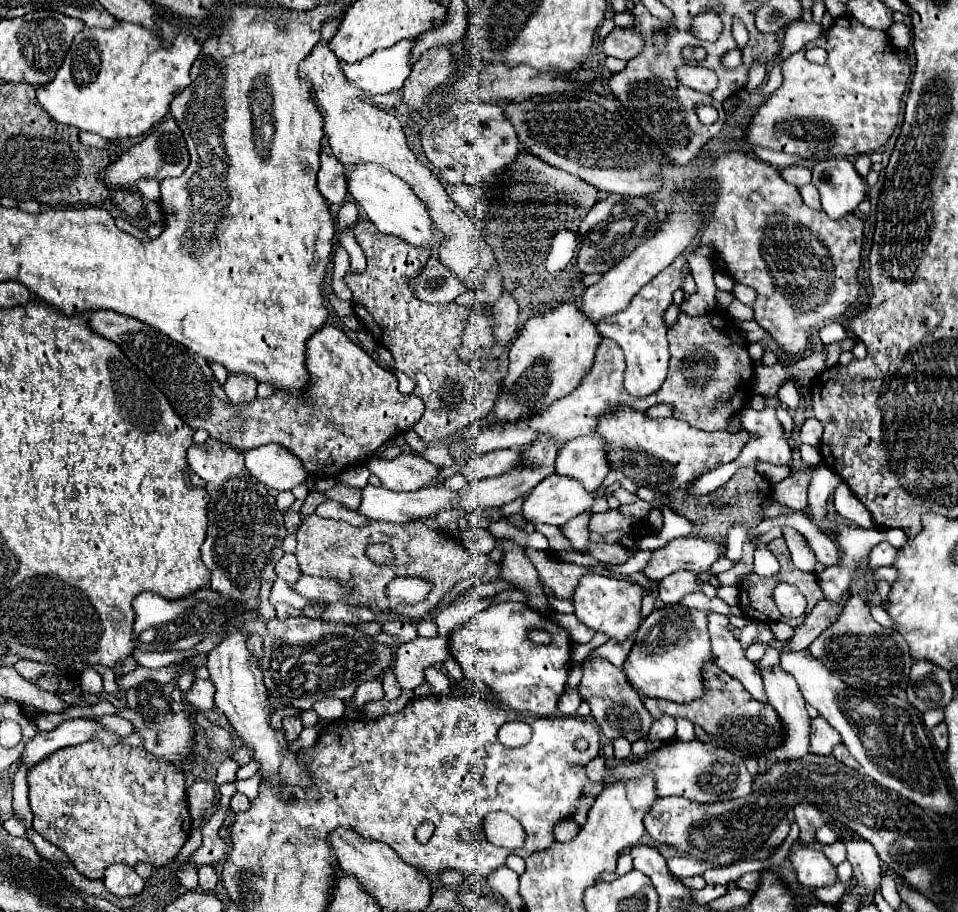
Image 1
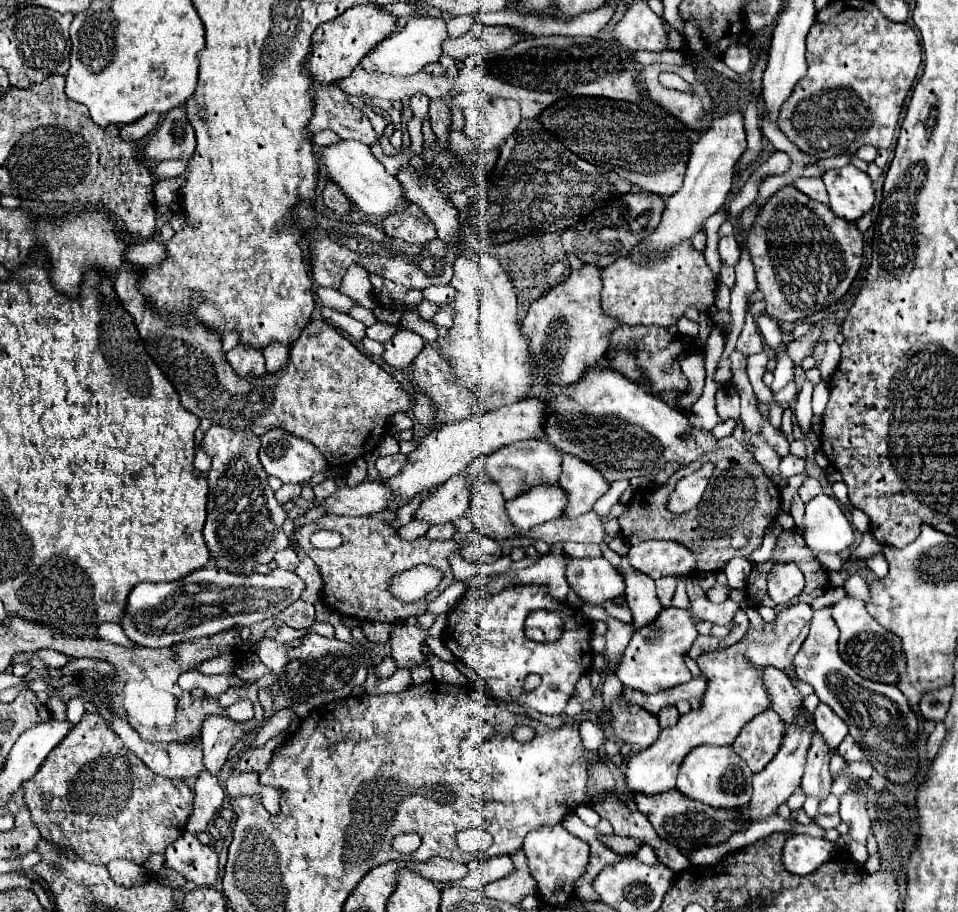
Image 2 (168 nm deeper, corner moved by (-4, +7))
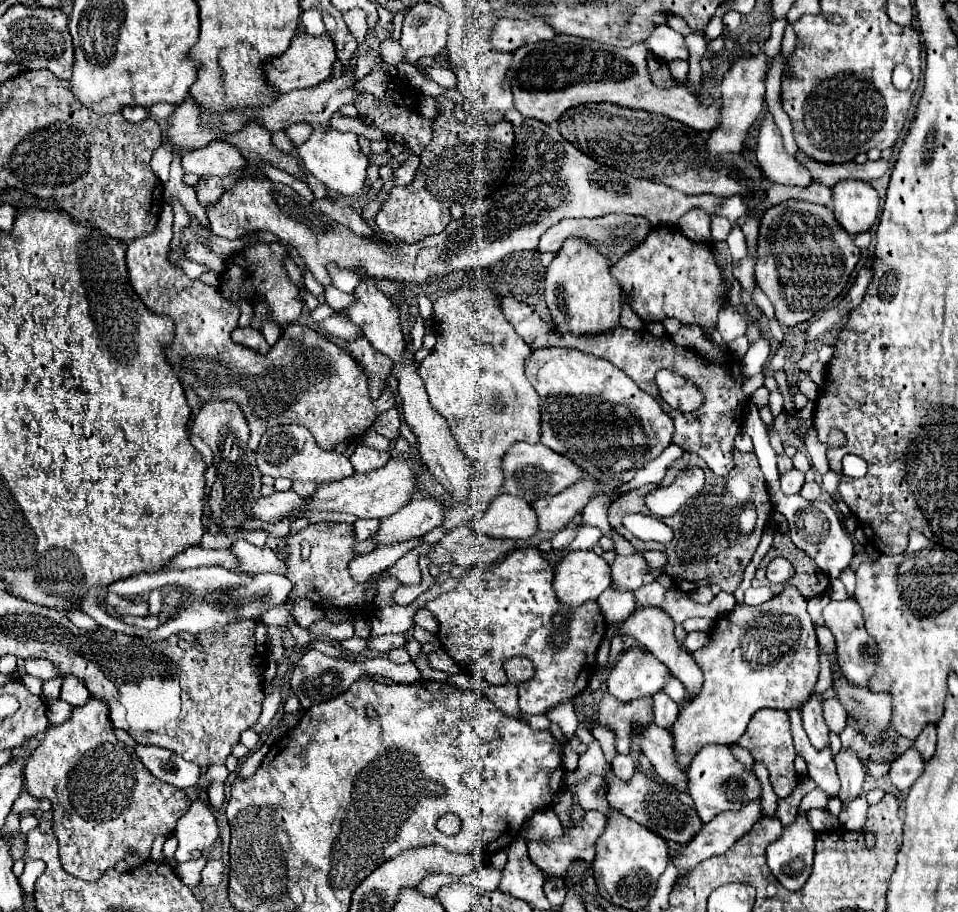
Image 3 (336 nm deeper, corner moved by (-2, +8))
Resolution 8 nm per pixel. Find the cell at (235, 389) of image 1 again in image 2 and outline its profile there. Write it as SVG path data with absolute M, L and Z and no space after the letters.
M242 344L232 348L230 356L226 356L226 360L234 368L234 372L240 374L242 378L258 378L258 376L262 376L266 372L262 352L246 348Z

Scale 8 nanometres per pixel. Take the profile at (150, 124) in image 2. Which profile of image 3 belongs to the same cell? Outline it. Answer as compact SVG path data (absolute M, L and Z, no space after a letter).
M157 103L149 109L149 114L151 118L154 118L158 121L160 121L160 119L168 120L168 117L172 115L172 111L175 109L175 105L168 103Z

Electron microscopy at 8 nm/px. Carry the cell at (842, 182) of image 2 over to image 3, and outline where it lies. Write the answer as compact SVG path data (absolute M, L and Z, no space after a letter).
M840 181L832 187L834 191L834 215L838 225L850 233L870 231L880 213L878 193L864 181Z

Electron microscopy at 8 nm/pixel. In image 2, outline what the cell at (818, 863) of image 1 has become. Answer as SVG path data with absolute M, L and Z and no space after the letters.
M796 834L786 840L782 862L788 872L806 876L832 860L832 848L834 848L832 842L824 838Z

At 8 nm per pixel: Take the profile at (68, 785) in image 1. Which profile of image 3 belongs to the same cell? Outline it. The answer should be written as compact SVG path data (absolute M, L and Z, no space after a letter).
M90 697L82 707L74 707L66 723L46 729L44 739L38 743L38 749L34 749L26 761L24 777L26 791L30 795L52 801L52 829L60 843L62 869L82 881L98 881L98 877L102 877L104 871L112 869L120 859L124 859L128 851L134 851L142 859L148 859L152 841L158 835L170 837L176 829L176 821L192 805L190 797L182 789L172 789L172 785L150 777L150 771L142 765L134 749L116 739L108 703L94 697Z

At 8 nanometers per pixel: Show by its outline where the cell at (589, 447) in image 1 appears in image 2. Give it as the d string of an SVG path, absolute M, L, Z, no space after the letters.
M562 454L562 474L558 484L568 494L568 506L564 514L568 518L578 518L590 512L594 502L610 488L610 482L604 480L594 466L572 454Z

